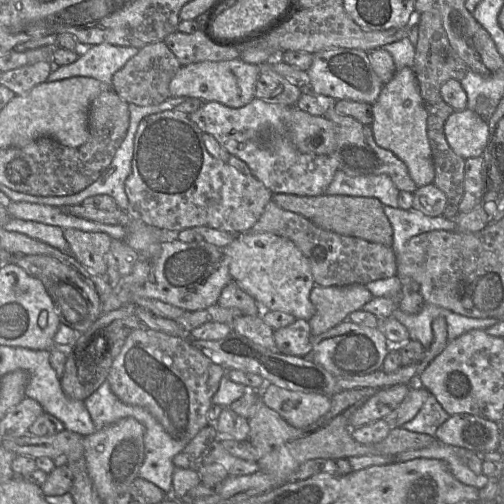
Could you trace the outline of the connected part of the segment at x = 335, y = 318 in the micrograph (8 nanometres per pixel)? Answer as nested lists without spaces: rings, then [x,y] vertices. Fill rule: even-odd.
[[[361,284],[328,287],[315,285],[310,293],[315,313],[308,321],[312,336],[318,336],[348,320],[350,313],[362,310],[373,297],[366,286]]]

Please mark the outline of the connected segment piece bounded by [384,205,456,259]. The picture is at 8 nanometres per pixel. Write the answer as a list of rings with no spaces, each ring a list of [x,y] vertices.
[[[384,205],[384,212],[393,228],[392,249],[398,259],[407,242],[414,236],[433,230],[456,230],[455,219],[430,217],[416,209],[404,210]]]

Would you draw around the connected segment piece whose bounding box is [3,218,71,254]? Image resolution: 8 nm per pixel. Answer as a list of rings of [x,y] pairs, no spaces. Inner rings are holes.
[[[11,218],[3,228],[44,242],[63,253],[71,254],[69,244],[63,236],[63,229],[57,226]]]

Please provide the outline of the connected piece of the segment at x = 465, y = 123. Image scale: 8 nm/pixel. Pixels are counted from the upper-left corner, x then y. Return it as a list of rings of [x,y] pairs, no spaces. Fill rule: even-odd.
[[[455,110],[447,119],[445,136],[453,151],[464,159],[482,156],[489,138],[488,122],[477,112]]]

